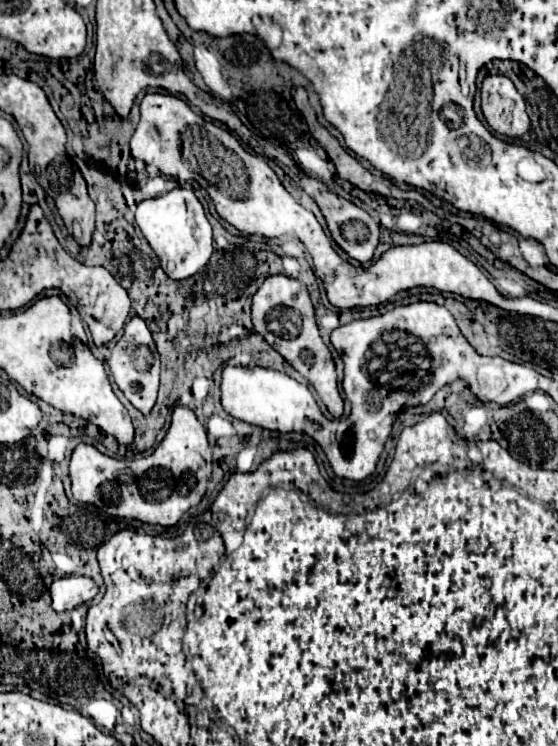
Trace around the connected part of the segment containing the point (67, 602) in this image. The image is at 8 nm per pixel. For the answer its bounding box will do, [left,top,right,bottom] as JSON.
[52,576,98,612]

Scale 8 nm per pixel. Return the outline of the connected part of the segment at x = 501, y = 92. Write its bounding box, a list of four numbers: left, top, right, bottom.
[480,76,530,138]

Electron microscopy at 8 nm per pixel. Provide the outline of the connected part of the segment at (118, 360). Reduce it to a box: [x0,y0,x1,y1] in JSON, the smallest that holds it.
[108,318,160,414]

